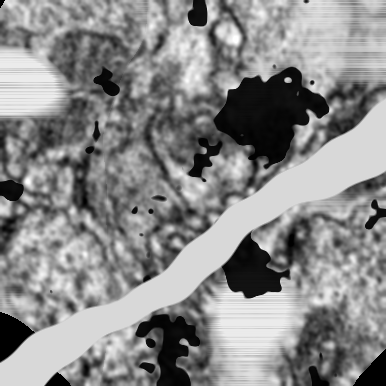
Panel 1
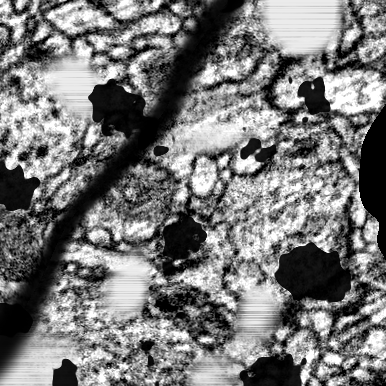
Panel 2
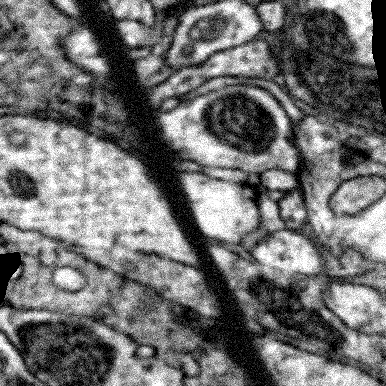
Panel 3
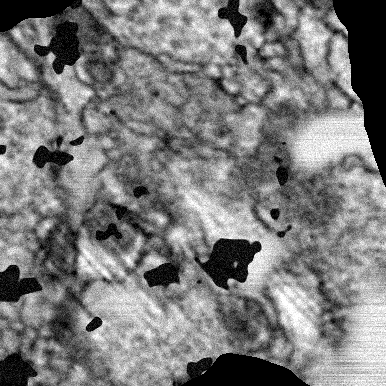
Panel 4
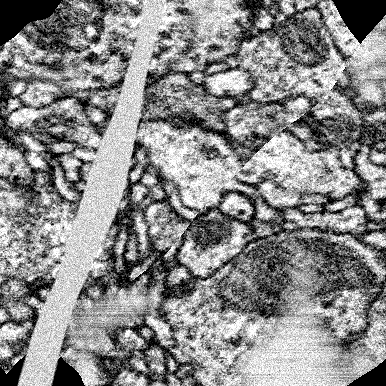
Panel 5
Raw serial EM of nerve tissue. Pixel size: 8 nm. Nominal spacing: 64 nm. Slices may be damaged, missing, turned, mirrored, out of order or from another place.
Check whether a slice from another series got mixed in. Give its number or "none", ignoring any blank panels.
3

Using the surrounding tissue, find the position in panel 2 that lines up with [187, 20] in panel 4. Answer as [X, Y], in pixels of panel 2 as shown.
[34, 138]

